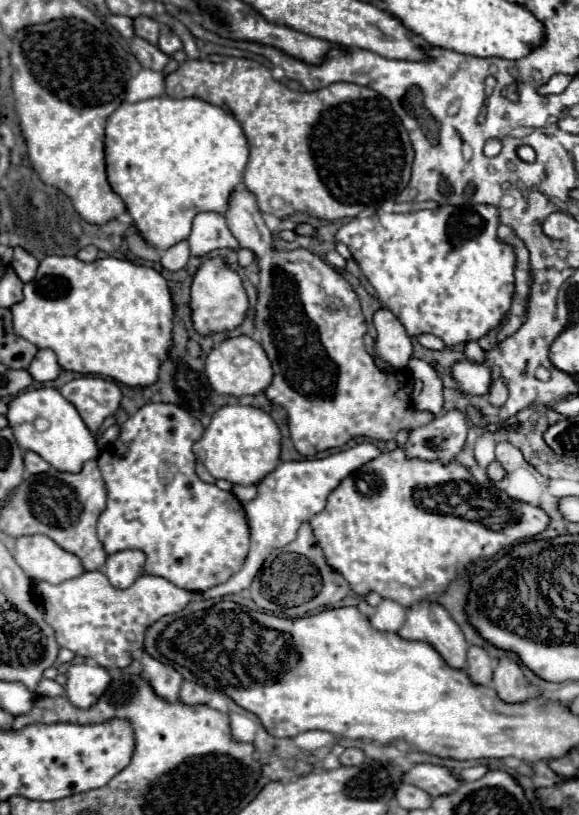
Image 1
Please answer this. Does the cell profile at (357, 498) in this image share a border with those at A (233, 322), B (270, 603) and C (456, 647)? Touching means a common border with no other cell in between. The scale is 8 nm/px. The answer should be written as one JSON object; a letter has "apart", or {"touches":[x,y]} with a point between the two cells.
{"A":"apart","B":{"touches":[327,560]},"C":{"touches":[421,600]}}

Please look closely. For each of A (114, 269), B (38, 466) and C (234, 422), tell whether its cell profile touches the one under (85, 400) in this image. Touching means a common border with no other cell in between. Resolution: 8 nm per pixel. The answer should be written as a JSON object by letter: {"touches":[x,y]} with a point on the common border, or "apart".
{"A":{"touches":[100,376]},"B":"apart","C":"apart"}

